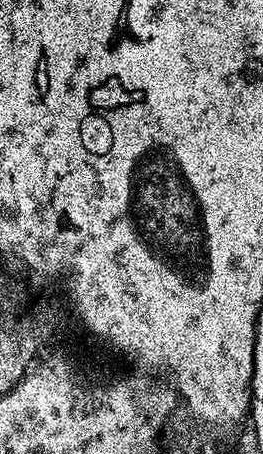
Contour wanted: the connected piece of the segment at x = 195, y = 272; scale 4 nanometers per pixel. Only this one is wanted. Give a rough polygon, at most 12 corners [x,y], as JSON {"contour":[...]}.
{"contour":[[167,143],[127,175],[127,227],[191,291],[211,275],[207,215]]}

